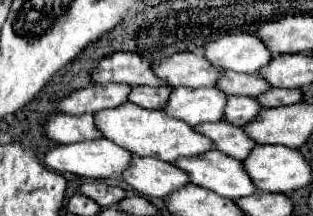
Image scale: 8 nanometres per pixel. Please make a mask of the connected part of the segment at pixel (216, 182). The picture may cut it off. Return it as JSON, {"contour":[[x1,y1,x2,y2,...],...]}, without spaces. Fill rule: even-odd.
{"contour":[[218,149,190,159,178,159,174,165,184,169,194,185,210,189,228,199,240,199,258,193,258,187,246,173,244,163]]}

